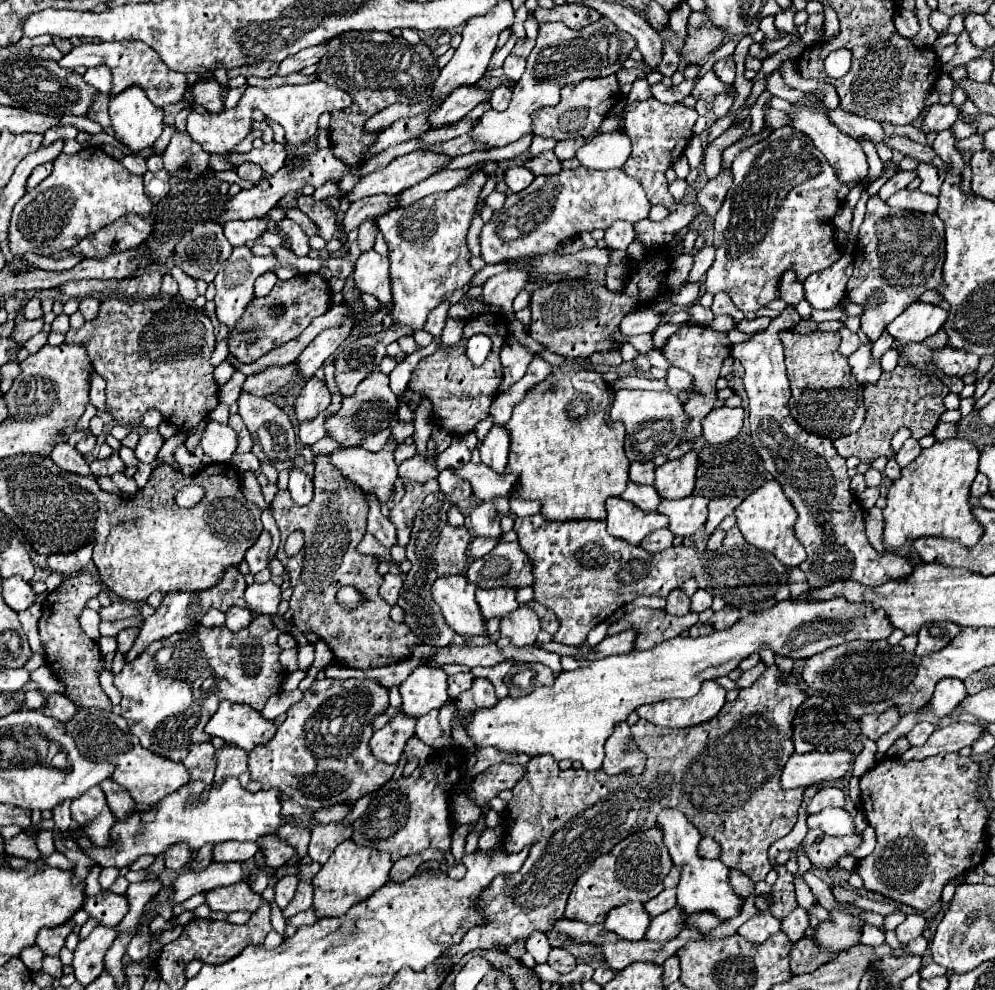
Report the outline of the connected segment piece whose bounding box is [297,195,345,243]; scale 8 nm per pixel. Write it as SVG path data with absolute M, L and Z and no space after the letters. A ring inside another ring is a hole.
M301 195L297 199L297 205L303 213L307 213L317 223L317 227L321 231L321 237L325 241L341 239L345 243L345 235L339 235L339 225L335 223L335 209L323 205L321 201L313 201L311 197L305 197L305 195Z

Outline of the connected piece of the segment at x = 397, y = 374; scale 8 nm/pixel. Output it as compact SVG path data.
M440 336L434 337L430 345L422 348L422 350L415 351L414 353L407 355L402 362L398 363L389 375L391 390L397 397L399 397L399 395L401 395L401 393L403 393L403 391L407 388L416 365L424 357L427 357L437 351L441 345L442 341Z

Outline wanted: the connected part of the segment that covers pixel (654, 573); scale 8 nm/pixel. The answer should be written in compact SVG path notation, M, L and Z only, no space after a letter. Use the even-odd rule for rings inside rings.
M541 515L515 517L515 531L519 535L519 545L525 555L533 563L533 591L535 601L551 609L559 619L559 631L553 635L555 643L565 645L581 645L587 639L587 633L607 621L617 609L631 603L641 595L657 595L667 597L671 589L681 587L689 577L695 577L701 589L711 591L713 597L721 597L727 605L737 607L741 613L761 613L771 609L777 601L777 595L783 597L777 589L787 585L787 567L777 561L771 553L765 553L753 545L743 547L719 547L717 551L695 551L691 547L669 547L659 555L651 555L641 547L631 547L631 543L623 543L623 539L615 539L607 533L603 521L567 521L567 523L551 523L543 521Z

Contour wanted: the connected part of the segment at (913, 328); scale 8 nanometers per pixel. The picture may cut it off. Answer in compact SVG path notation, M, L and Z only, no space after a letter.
M915 301L899 317L895 317L887 331L901 343L905 341L923 341L929 335L935 335L947 319L947 311L933 303Z

